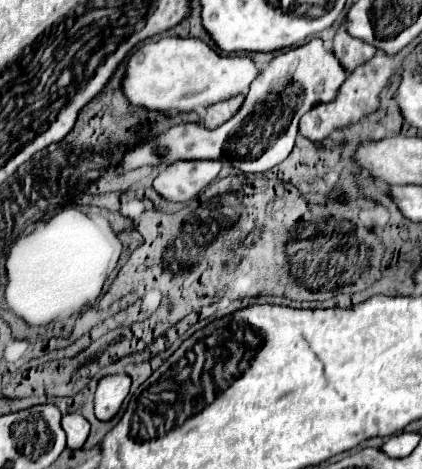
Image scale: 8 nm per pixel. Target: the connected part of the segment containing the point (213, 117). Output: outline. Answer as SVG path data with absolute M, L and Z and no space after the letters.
M240 93L240 95L234 95L230 99L224 99L224 101L216 103L216 105L208 105L206 115L204 115L204 125L208 129L220 127L222 123L226 123L240 109L242 101L244 101L244 95Z

